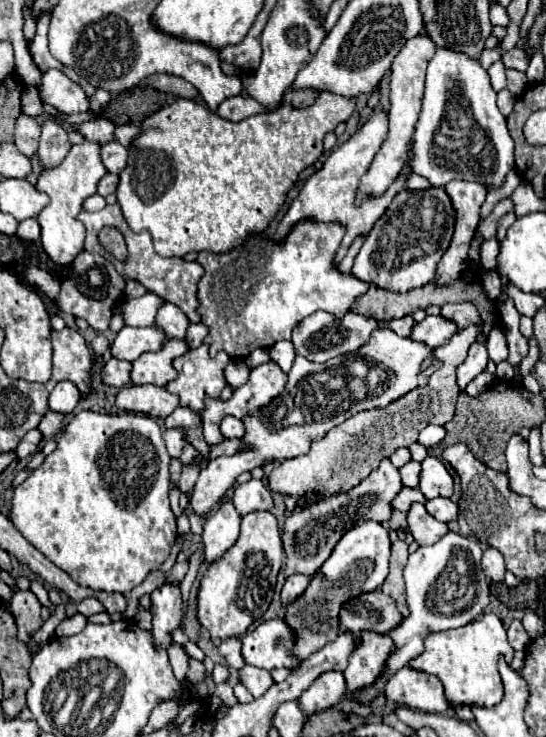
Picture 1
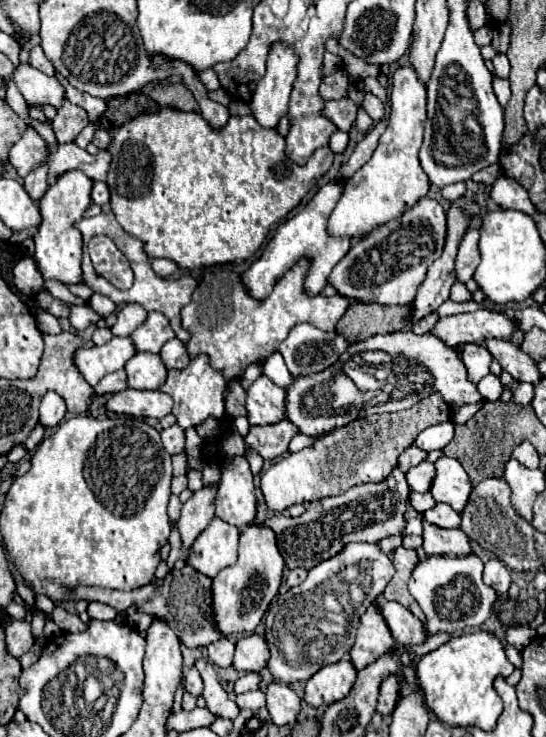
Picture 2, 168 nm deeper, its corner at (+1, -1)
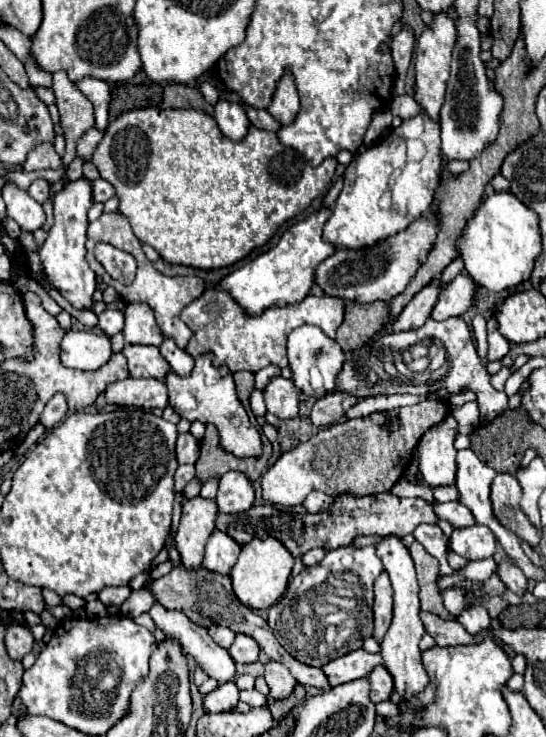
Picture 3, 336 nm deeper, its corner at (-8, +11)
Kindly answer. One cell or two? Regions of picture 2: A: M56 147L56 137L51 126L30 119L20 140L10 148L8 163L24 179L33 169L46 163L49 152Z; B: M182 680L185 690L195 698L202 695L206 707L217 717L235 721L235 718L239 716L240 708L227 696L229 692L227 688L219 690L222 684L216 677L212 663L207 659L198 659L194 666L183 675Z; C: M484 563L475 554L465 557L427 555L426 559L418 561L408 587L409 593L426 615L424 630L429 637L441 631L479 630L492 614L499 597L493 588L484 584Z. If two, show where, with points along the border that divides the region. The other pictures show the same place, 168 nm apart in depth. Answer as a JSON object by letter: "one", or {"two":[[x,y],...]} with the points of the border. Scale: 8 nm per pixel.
{"A":{"two":[[29,123],[40,137],[50,150]]},"B":{"two":[[195,665],[203,683],[202,694]]},"C":"one"}

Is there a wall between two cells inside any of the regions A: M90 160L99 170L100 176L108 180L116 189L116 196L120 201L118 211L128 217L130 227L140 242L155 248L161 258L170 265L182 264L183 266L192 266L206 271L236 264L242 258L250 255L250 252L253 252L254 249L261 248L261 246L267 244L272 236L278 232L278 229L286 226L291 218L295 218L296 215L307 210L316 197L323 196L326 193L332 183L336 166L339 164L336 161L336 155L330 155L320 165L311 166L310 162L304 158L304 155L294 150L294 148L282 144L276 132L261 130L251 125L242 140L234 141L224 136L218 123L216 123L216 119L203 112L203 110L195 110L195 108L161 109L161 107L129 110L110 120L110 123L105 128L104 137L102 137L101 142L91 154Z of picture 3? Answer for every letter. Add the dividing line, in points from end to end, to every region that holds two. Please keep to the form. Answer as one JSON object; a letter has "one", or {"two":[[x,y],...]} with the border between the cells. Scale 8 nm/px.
{"A":"one"}

